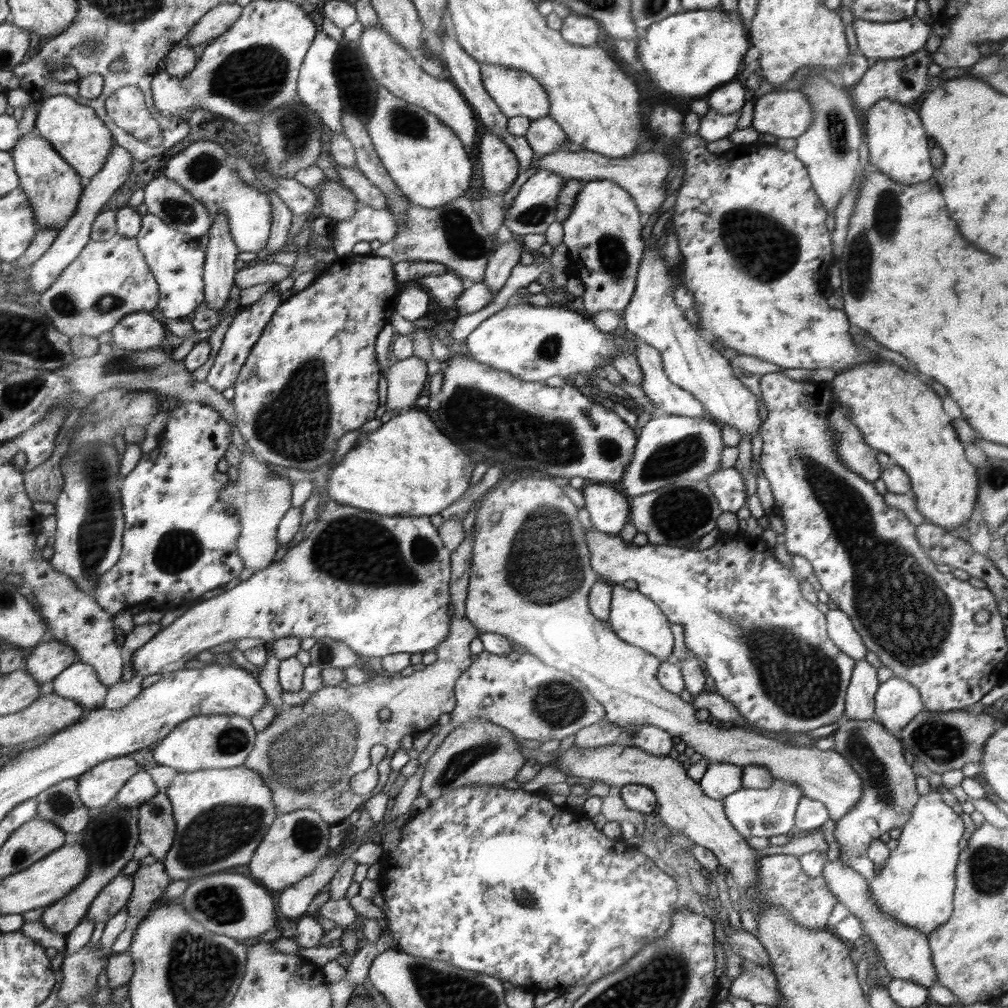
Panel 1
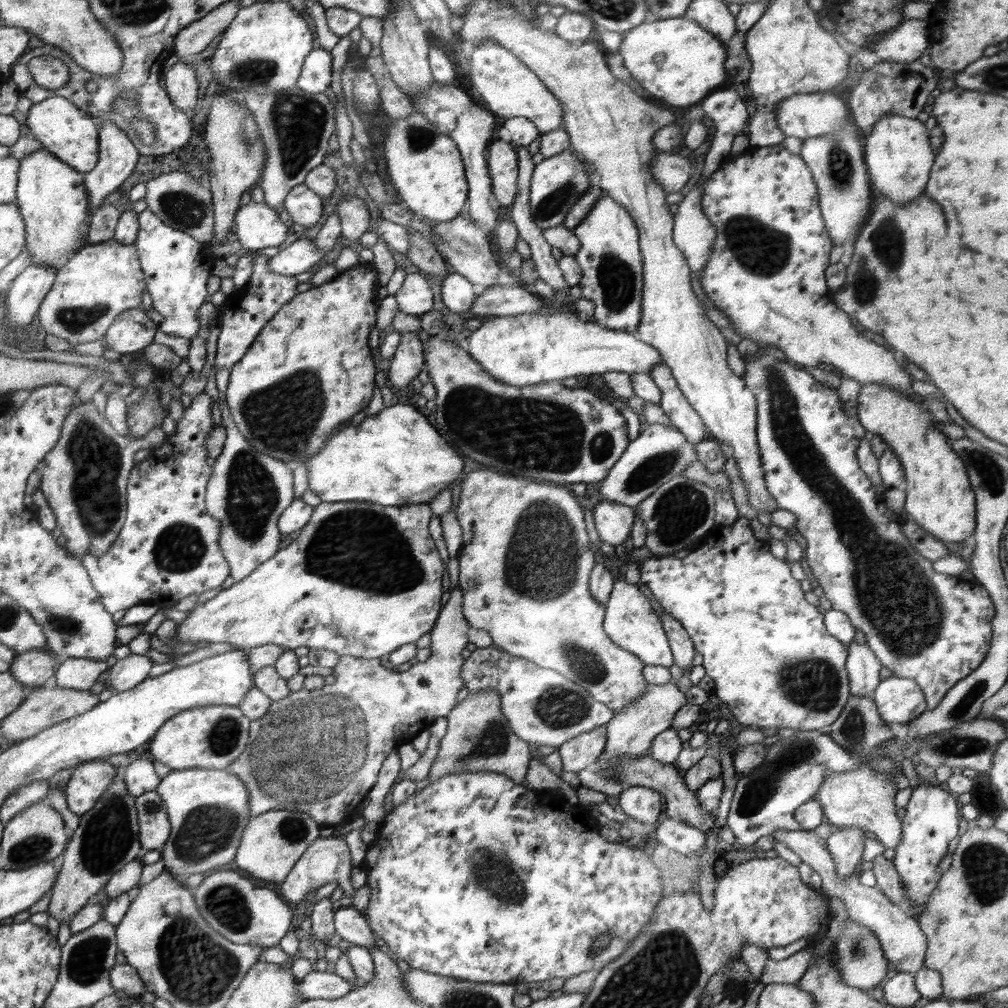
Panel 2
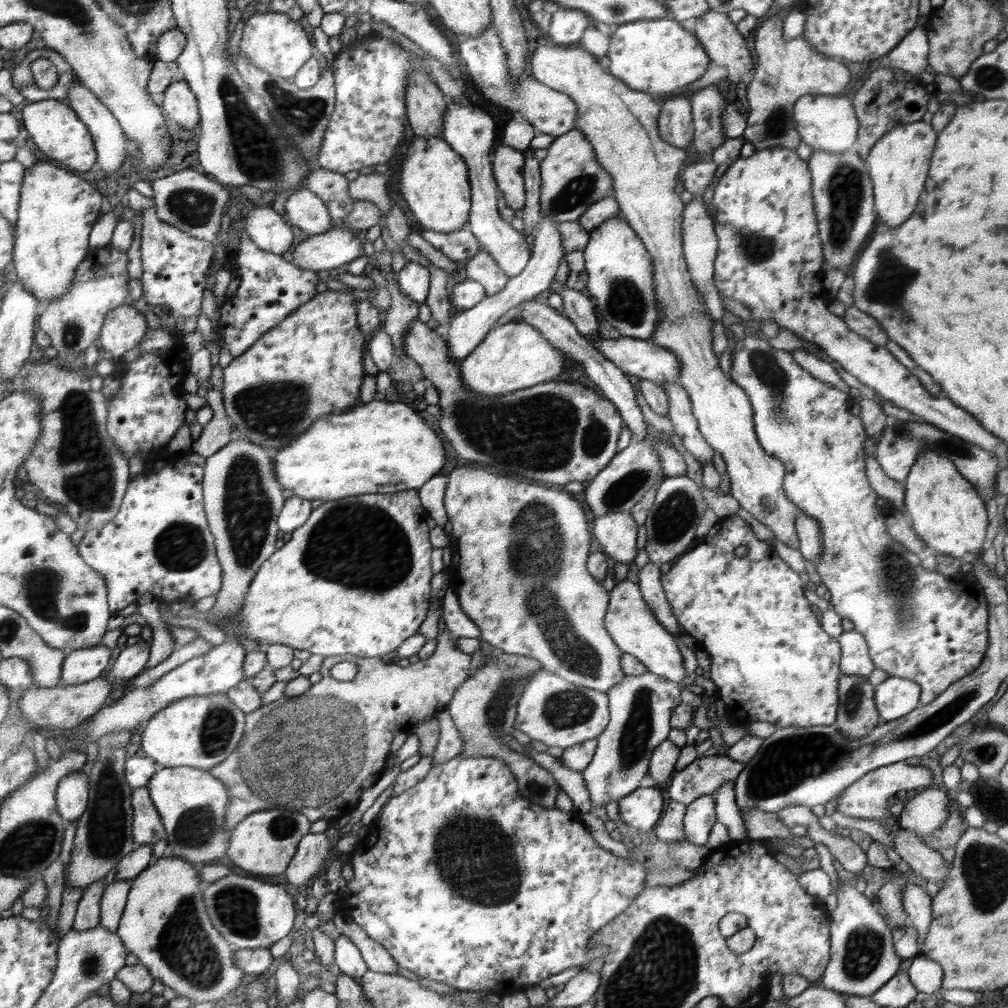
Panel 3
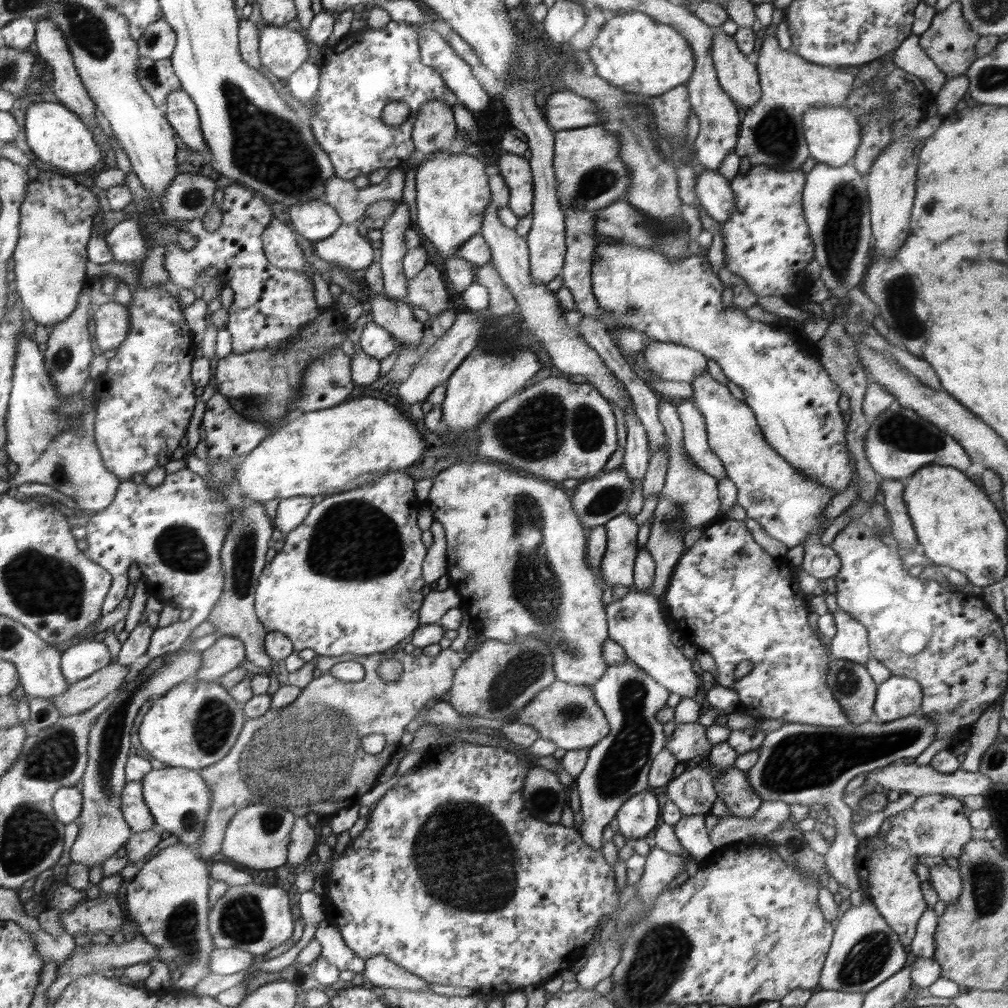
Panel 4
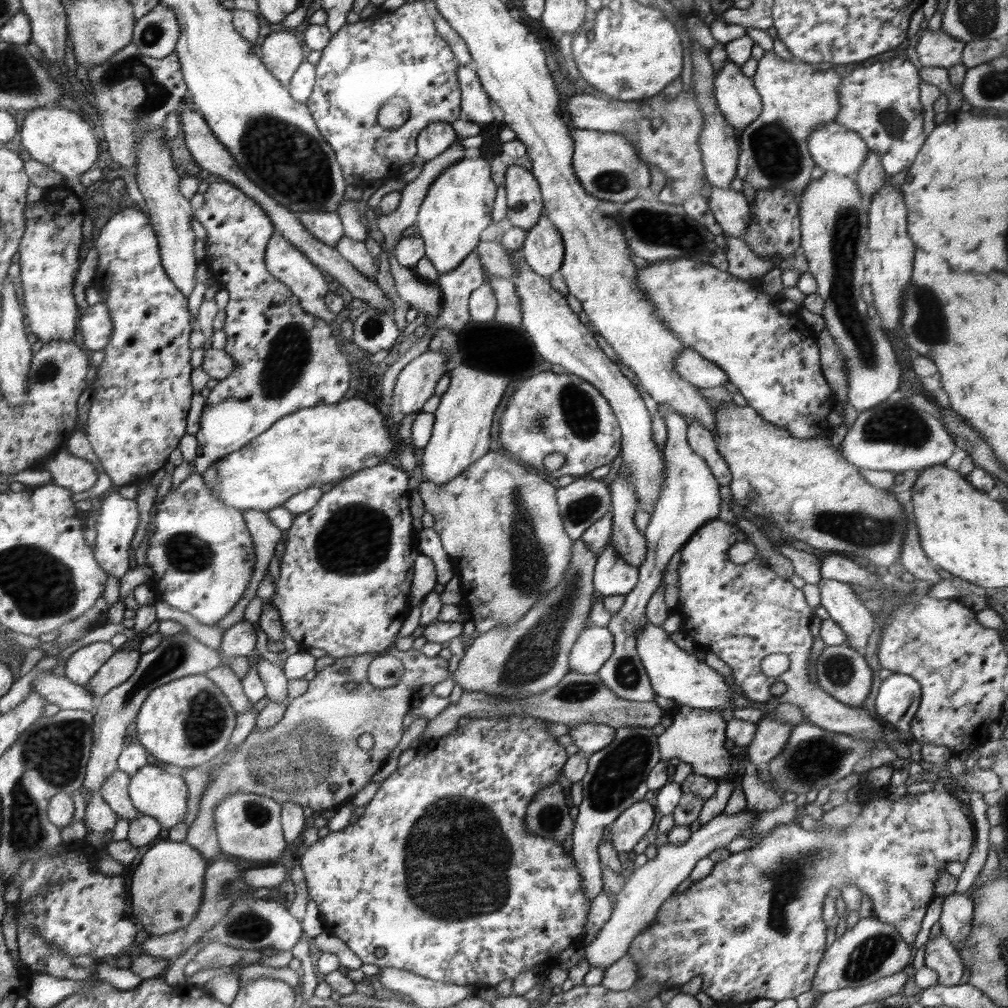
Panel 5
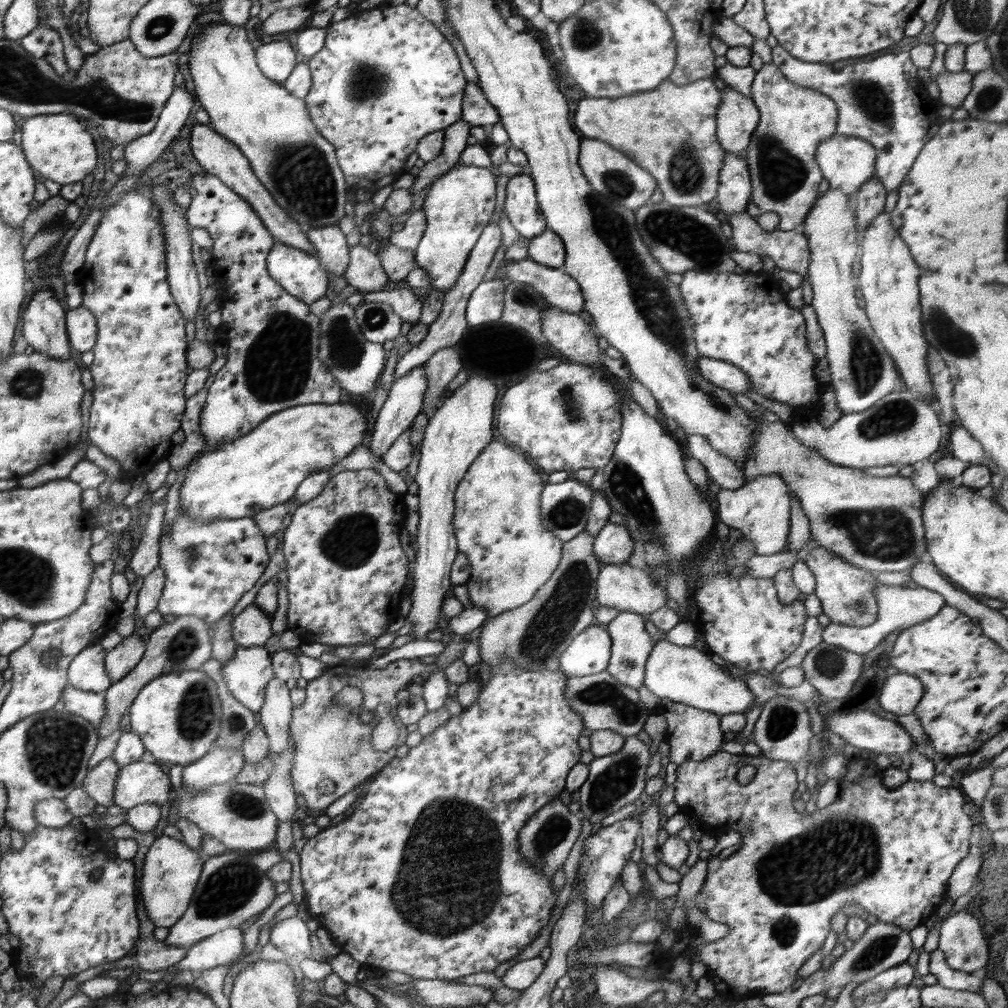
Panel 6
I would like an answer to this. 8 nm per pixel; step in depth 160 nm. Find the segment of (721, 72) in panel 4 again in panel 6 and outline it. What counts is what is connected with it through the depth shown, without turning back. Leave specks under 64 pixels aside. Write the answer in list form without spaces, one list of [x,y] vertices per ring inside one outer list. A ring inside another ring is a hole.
[[[726,85],[716,113],[716,134],[720,146],[746,160],[747,148],[759,118],[758,107],[751,97]]]

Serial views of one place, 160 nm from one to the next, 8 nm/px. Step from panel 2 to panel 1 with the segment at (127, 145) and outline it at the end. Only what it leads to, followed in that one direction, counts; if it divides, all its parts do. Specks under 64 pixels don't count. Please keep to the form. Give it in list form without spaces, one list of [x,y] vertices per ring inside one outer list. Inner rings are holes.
[[[117,144],[114,145],[114,150],[106,159],[105,166],[102,170],[92,177],[92,181],[83,189],[78,208],[70,218],[68,224],[62,227],[56,242],[39,260],[30,266],[30,276],[28,281],[31,285],[32,292],[37,295],[42,295],[52,284],[56,278],[60,276],[60,272],[66,266],[69,266],[84,250],[86,244],[91,241],[91,226],[95,218],[102,212],[102,207],[108,199],[125,183],[125,180],[130,174],[133,167],[133,158],[130,152]]]

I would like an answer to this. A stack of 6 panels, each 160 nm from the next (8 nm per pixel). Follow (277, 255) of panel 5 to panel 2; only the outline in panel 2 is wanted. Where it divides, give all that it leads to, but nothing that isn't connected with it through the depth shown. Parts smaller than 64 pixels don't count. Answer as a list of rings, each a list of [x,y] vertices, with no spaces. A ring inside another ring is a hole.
[[[251,200],[237,210],[234,232],[242,251],[259,251],[279,247],[288,234],[288,227],[273,208]]]

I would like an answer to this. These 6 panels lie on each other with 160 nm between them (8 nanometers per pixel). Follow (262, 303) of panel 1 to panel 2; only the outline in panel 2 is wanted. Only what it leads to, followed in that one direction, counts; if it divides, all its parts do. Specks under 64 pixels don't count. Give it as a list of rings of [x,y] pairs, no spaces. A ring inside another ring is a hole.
[[[248,251],[245,254],[253,262],[252,276],[244,289],[236,291],[223,305],[219,319],[222,332],[217,342],[216,371],[232,368],[236,363],[240,363],[258,334],[262,332],[262,328],[272,320],[284,304],[288,304],[298,294],[297,287],[300,283],[296,280],[296,276],[274,273],[270,270],[271,260],[266,256],[258,255],[257,252],[255,254],[254,251]]]

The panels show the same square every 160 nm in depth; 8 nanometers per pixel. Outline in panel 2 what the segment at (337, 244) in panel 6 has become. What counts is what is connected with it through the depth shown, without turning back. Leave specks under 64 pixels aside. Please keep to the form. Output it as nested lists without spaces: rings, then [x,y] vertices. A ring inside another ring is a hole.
[[[302,183],[290,189],[283,208],[289,212],[294,222],[310,226],[316,224],[322,216],[322,200],[321,196]]]

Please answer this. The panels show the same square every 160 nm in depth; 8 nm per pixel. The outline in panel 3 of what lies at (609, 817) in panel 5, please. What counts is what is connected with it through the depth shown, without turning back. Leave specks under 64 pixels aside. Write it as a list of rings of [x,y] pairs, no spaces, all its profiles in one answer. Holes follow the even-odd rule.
[[[647,671],[636,676],[625,675],[621,683],[606,692],[609,697],[609,724],[596,740],[594,757],[582,772],[594,810],[625,799],[637,791],[649,775],[652,752],[667,740],[672,711],[682,702],[679,696],[682,688],[679,683]]]

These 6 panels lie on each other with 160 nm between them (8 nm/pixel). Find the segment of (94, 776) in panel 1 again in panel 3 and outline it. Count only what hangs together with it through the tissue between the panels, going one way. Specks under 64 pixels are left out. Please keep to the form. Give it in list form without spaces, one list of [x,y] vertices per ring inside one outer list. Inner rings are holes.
[[[83,771],[68,774],[57,787],[57,811],[63,819],[76,822],[89,805],[89,776]]]

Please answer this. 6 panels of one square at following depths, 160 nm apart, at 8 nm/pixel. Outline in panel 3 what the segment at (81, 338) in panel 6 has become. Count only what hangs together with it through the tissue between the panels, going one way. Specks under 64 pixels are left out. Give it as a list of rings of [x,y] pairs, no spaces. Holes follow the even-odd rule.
[[[124,304],[108,313],[99,342],[117,362],[126,352],[138,347],[145,335],[146,318],[136,308]]]

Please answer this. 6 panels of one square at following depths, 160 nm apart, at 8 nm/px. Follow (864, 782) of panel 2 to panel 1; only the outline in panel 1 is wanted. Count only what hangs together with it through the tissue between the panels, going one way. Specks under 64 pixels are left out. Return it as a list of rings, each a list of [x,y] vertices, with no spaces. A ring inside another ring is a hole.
[[[527,476],[512,481],[505,477],[484,497],[472,527],[473,564],[468,598],[465,600],[465,617],[472,621],[480,633],[503,634],[521,652],[537,656],[547,665],[577,677],[605,705],[604,718],[621,726],[621,729],[637,730],[646,725],[658,726],[673,737],[680,736],[688,747],[702,754],[703,759],[709,763],[730,763],[742,768],[748,765],[766,767],[773,779],[797,784],[802,790],[802,797],[824,804],[833,821],[852,812],[852,808],[862,798],[862,781],[840,753],[832,749],[811,749],[804,741],[779,743],[776,739],[741,727],[722,730],[708,721],[697,721],[697,710],[692,704],[683,701],[679,695],[666,690],[658,682],[657,674],[662,661],[643,648],[622,640],[608,622],[598,620],[592,614],[589,594],[600,577],[596,576],[596,571],[592,568],[588,541],[578,522],[578,508],[568,500],[568,496],[562,494],[560,486],[556,486],[552,480]]]

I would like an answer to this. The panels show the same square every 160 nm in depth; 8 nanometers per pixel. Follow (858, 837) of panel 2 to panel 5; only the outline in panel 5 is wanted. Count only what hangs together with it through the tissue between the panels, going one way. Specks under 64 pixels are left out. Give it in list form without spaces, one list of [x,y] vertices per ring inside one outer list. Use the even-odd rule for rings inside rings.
[[[874,915],[862,917],[825,950],[811,990],[821,995],[839,988],[864,988],[865,984],[902,971],[911,962],[911,948],[912,944],[908,944],[892,924],[882,922]]]

